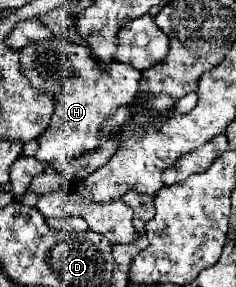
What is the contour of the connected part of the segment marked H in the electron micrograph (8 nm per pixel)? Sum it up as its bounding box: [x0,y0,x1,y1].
[20,38,142,162]

